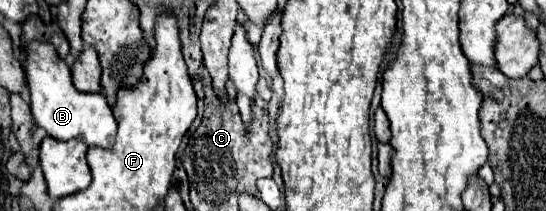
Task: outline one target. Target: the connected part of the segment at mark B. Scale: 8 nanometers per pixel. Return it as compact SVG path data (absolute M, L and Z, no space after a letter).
M32 42L32 46L28 46L26 50L26 80L30 86L30 108L32 108L32 116L36 126L44 128L48 132L48 136L56 138L56 140L72 140L72 138L80 138L86 146L100 146L100 148L112 148L114 140L116 140L116 120L112 116L112 108L108 106L106 98L102 94L84 94L78 92L72 86L72 78L70 78L70 68L66 66L66 62L62 58L58 58L56 50L52 44L48 42Z

